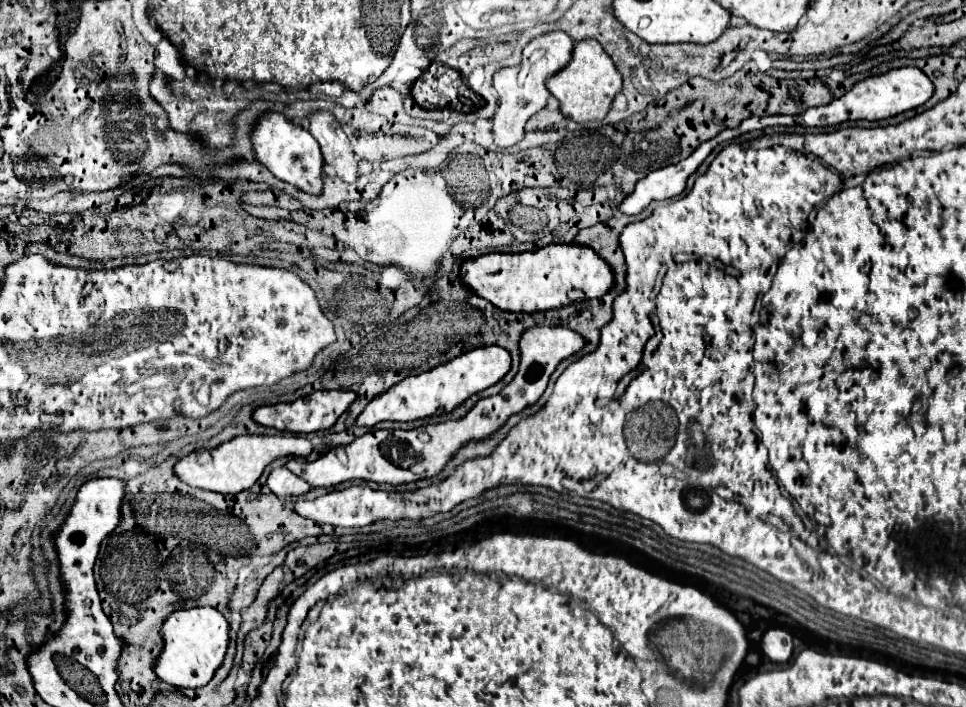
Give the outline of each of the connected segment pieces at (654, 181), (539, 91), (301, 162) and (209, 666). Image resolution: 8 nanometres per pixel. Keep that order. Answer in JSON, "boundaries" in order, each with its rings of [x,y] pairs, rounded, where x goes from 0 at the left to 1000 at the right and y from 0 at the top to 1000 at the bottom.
{"boundaries":[[[[725,211],[714,219],[712,225],[700,231],[700,233],[689,233],[681,242],[671,245],[667,253],[658,259],[658,267],[654,276],[646,281],[642,290],[642,298],[648,304],[660,304],[665,296],[669,296],[675,284],[683,281],[694,281],[704,276],[710,267],[712,250],[720,242],[720,236],[729,228]]],[[[571,44],[565,50],[559,50],[555,55],[551,55],[540,78],[540,89],[534,95],[526,95],[526,98],[518,98],[511,106],[511,126],[516,129],[516,157],[511,163],[511,202],[518,211],[530,208],[534,202],[540,199],[542,194],[542,177],[545,171],[557,160],[559,154],[565,151],[569,129],[565,123],[565,112],[573,109],[580,95],[588,92],[588,86],[592,83],[592,69],[594,69],[594,58],[584,47],[584,44]]],[[[273,160],[261,188],[265,225],[288,253],[308,264],[315,273],[331,276],[333,253],[335,253],[335,222],[329,208],[329,199],[313,180],[306,180],[290,160]]],[[[199,859],[178,867],[168,884],[170,921],[161,935],[161,955],[180,972],[211,972],[230,941],[238,907],[238,881],[222,859]]]]}

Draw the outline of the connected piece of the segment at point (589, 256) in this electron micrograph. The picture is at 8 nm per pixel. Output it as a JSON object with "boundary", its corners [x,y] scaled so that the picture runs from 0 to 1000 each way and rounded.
{"boundary":[[[582,344],[545,358],[505,358],[484,366],[478,378],[478,397],[516,437],[553,443],[586,434],[590,429],[588,414],[592,409],[605,412],[611,423],[627,417],[636,406],[636,383],[615,352],[596,344]]]}

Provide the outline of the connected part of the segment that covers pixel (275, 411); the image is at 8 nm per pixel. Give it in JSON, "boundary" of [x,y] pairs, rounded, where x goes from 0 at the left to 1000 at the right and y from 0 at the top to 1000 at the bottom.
{"boundary":[[[327,553],[319,562],[306,564],[304,570],[288,570],[288,573],[277,573],[277,576],[267,576],[263,581],[263,595],[275,604],[284,604],[290,610],[300,610],[300,612],[323,612],[323,610],[337,610],[342,607],[350,590],[369,567],[366,553]]]}

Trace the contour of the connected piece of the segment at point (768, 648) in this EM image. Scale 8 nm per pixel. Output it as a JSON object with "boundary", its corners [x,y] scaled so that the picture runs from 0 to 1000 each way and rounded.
{"boundary":[[[795,890],[789,901],[789,921],[801,938],[814,938],[820,926],[820,898],[812,890]]]}

